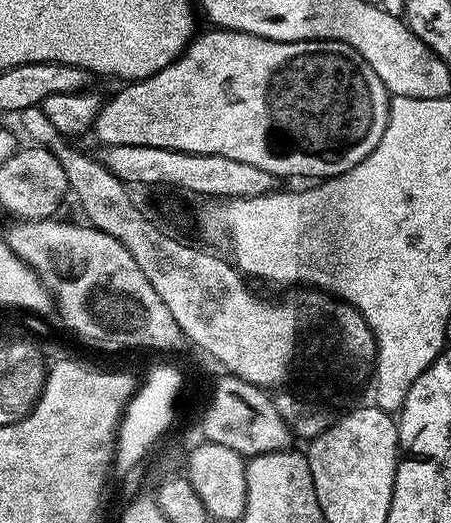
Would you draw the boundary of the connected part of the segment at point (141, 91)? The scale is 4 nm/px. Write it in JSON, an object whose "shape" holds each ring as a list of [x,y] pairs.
{"shape":[[[222,28],[208,29],[208,34],[200,33],[192,37],[187,43],[187,49],[179,57],[175,58],[165,68],[161,68],[148,78],[131,80],[126,83],[124,90],[119,90],[111,99],[104,101],[99,108],[99,114],[95,117],[93,135],[96,143],[104,146],[148,146],[149,148],[169,148],[177,152],[189,152],[190,154],[216,154],[217,156],[229,156],[229,160],[242,160],[245,164],[253,164],[253,168],[265,168],[265,172],[274,174],[276,179],[283,178],[311,178],[307,180],[322,180],[335,178],[338,174],[349,172],[381,140],[385,134],[387,121],[389,120],[389,108],[392,95],[387,93],[385,84],[369,64],[365,64],[363,57],[349,44],[337,40],[301,40],[300,42],[278,42],[268,38],[258,38],[252,34],[246,34],[240,30],[224,30]]]}

